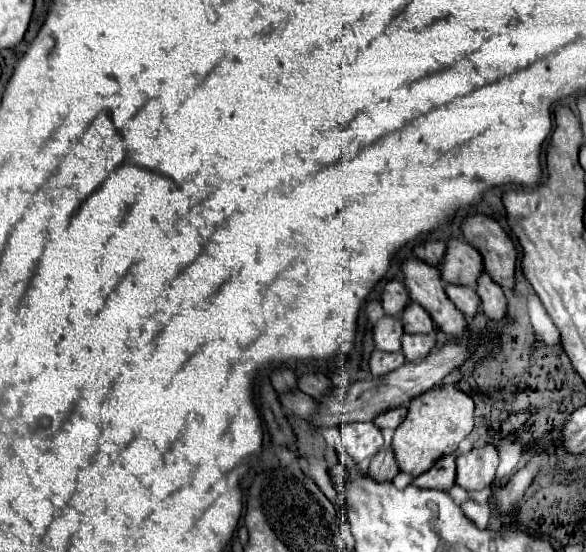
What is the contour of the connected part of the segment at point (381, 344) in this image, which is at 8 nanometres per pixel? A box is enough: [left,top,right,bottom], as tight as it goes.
[374,316,402,352]

